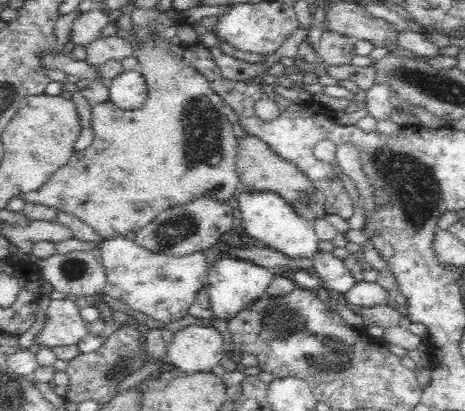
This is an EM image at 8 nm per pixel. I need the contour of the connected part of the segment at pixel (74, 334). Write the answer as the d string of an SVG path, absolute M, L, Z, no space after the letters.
M51 300L45 316L44 330L37 338L38 344L49 348L78 344L88 333L88 322L80 315L80 309L72 300Z

